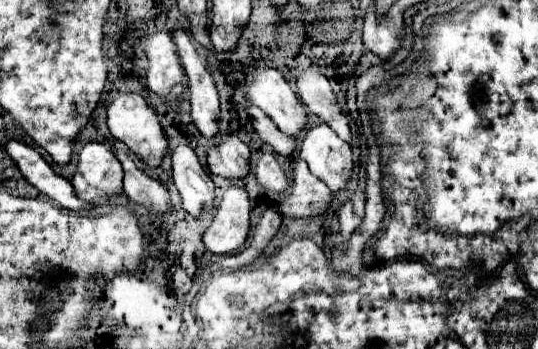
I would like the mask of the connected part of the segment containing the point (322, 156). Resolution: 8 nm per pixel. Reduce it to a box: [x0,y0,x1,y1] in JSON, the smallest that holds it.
[300,124,354,192]

